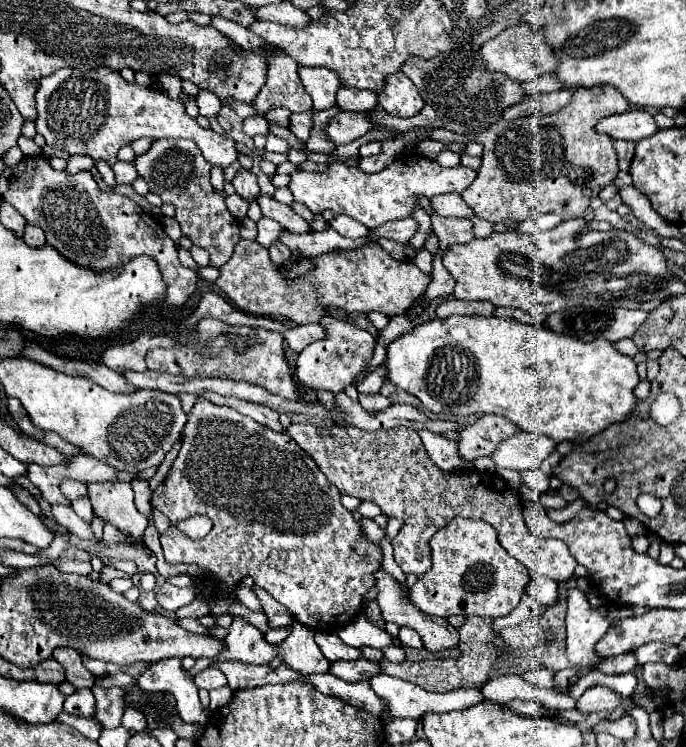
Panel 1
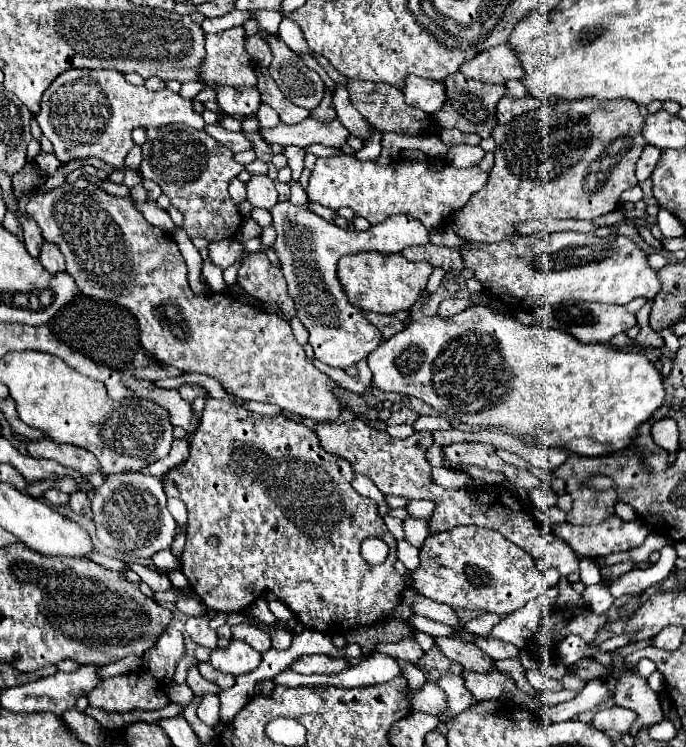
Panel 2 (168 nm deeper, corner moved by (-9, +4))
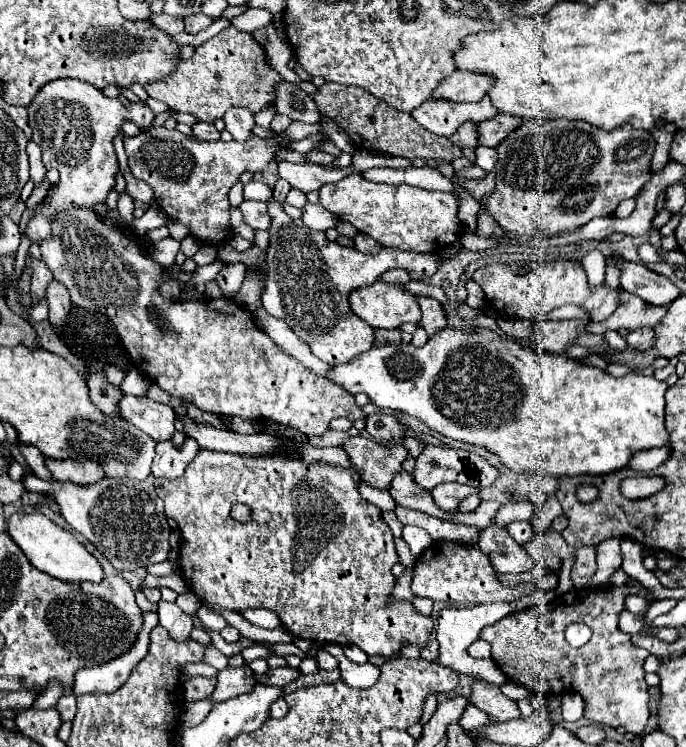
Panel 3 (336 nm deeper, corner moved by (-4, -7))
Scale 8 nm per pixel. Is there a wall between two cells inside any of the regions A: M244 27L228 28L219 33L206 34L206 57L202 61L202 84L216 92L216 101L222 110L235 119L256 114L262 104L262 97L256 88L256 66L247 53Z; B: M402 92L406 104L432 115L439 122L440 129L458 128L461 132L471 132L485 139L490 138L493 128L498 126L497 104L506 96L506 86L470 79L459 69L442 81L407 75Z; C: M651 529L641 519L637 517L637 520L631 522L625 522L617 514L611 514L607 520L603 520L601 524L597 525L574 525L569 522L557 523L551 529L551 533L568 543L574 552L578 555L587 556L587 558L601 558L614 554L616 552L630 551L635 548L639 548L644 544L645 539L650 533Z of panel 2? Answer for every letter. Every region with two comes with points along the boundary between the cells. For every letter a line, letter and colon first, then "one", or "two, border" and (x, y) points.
A: two, border (211, 87), (213, 85), (255, 87)
B: two, border (442, 81), (445, 96), (443, 105), (439, 110), (431, 114)
C: one

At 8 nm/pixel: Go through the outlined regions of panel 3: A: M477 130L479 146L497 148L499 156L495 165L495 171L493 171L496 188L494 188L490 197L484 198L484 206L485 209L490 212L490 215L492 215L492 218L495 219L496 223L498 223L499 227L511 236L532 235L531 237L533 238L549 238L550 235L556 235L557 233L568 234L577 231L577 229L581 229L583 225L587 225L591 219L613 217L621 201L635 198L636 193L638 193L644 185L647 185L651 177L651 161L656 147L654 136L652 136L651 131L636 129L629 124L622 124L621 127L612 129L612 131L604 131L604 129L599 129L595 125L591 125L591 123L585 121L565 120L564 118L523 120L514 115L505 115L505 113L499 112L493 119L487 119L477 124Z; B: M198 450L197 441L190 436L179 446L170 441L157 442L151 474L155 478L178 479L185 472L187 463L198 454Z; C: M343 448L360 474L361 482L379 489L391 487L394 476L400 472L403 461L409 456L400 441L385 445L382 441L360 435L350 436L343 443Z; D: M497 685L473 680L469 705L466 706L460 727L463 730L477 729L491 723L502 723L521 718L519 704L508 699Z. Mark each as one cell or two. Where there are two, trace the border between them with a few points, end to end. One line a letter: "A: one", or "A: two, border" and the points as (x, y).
A: two, border (523, 120), (509, 133), (497, 147)
B: one
C: one
D: two, border (469, 702), (471, 701), (475, 704), (492, 722)

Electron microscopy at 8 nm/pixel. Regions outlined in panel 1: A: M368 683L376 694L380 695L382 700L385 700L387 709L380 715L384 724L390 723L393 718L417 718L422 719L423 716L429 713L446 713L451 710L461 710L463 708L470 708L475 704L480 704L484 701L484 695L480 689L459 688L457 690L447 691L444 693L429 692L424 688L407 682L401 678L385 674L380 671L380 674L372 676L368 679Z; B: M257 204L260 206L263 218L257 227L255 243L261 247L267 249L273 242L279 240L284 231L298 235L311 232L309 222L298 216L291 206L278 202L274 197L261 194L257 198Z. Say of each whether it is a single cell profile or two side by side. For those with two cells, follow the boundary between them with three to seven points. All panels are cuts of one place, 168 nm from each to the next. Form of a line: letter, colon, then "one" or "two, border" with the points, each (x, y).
A: one
B: two, border (263, 217), (273, 219), (285, 230)

